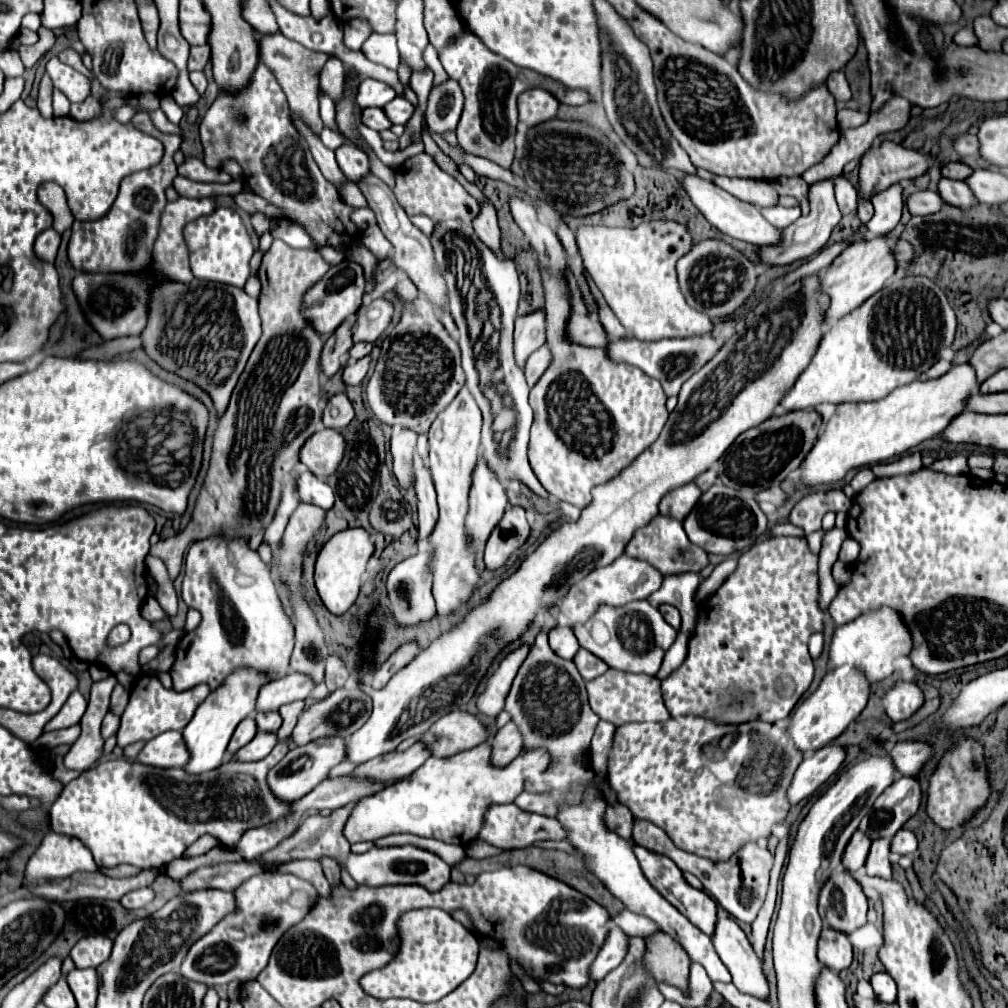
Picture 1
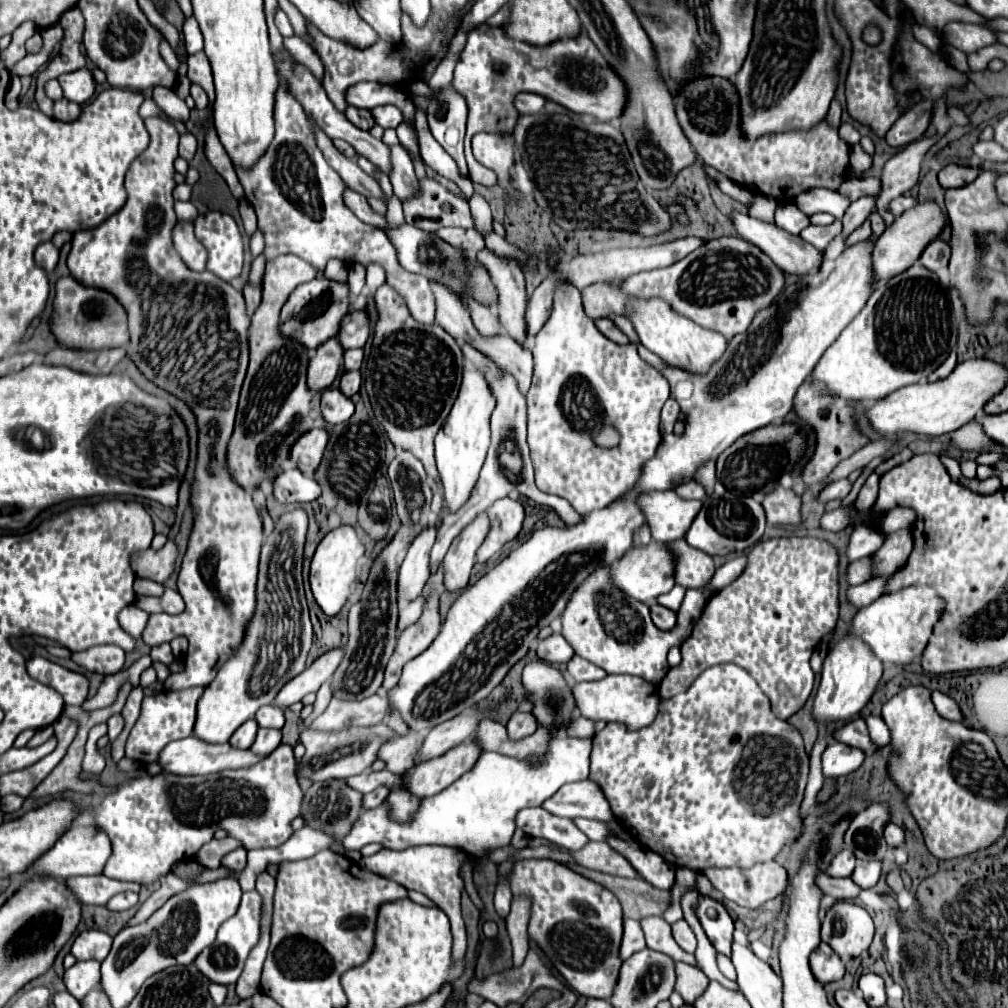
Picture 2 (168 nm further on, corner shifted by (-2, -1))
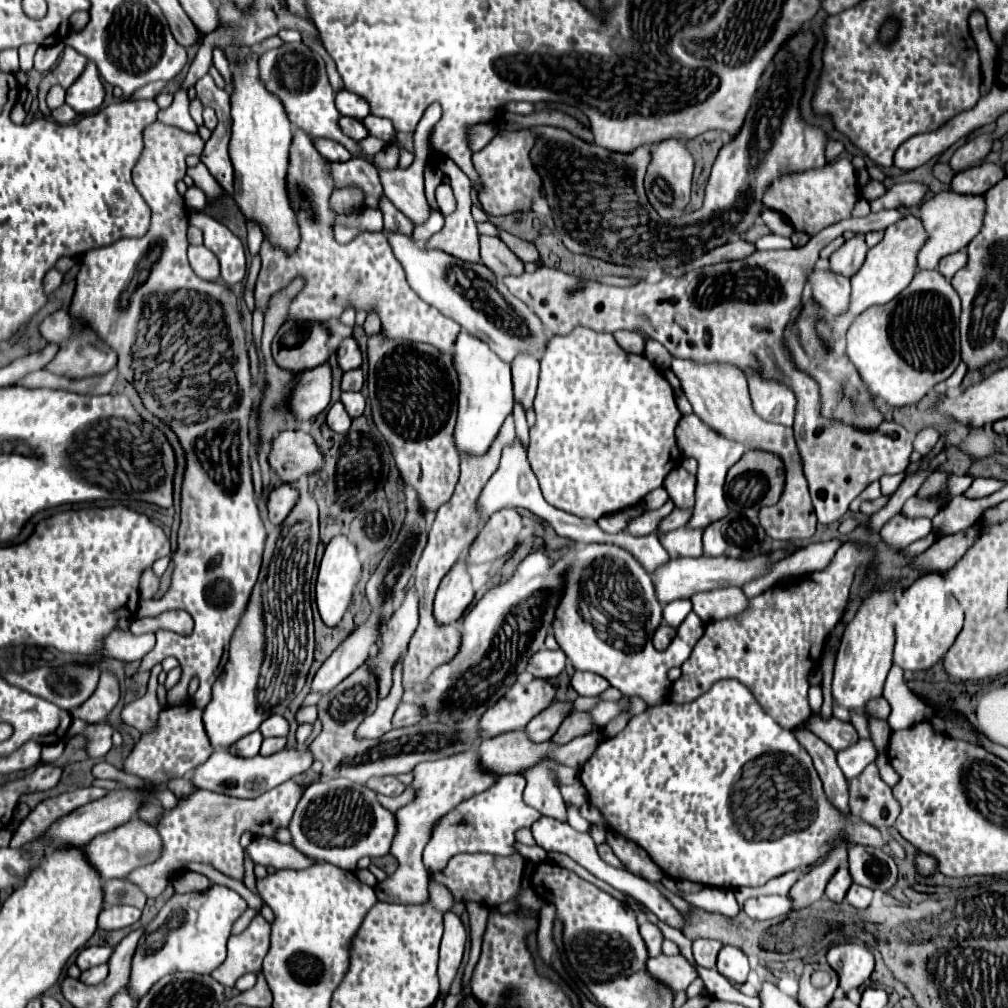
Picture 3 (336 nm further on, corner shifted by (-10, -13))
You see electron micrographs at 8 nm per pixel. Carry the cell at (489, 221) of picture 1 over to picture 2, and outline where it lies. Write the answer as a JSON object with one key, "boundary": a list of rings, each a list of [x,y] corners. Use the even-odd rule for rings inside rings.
{"boundary":[[[488,249],[478,253],[480,263],[488,269],[492,283],[498,291],[498,319],[502,329],[522,343],[524,349],[530,349],[526,339],[526,281],[522,269],[516,261],[502,261]]]}

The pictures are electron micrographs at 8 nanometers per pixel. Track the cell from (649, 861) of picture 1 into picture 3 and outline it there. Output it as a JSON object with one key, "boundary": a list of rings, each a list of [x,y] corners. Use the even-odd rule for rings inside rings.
{"boundary":[[[724,945],[718,953],[718,971],[728,977],[730,981],[738,981],[744,983],[748,977],[748,957],[742,953],[742,949],[734,947],[734,945]]]}

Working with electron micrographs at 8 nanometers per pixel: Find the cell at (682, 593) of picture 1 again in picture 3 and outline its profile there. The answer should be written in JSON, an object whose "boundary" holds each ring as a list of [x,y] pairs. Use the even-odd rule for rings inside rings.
{"boundary":[[[678,599],[678,601],[672,601],[664,607],[664,621],[670,625],[670,627],[678,627],[686,615],[692,611],[692,603],[690,599]]]}

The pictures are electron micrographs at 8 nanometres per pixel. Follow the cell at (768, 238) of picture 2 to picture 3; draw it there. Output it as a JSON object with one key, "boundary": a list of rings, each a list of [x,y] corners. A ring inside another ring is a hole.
{"boundary":[[[828,267],[822,269],[810,269],[808,271],[808,285],[812,289],[814,301],[828,313],[842,313],[842,309],[848,305],[850,299],[850,279],[834,273]]]}

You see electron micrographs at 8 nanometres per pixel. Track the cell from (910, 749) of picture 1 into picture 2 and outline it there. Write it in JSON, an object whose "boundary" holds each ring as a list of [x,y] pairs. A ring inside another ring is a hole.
{"boundary":[[[856,717],[856,719],[852,719],[850,723],[838,727],[838,729],[832,733],[832,737],[834,737],[836,741],[842,741],[842,743],[846,743],[846,745],[852,745],[852,747],[862,749],[864,753],[872,753],[872,751],[874,751],[874,743],[872,743],[870,737],[868,737],[866,723],[864,723],[862,717]]]}

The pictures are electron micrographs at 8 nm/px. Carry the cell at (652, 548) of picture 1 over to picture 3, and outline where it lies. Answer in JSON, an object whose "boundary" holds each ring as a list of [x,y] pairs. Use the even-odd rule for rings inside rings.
{"boundary":[[[718,587],[712,591],[694,593],[690,601],[694,605],[694,613],[704,623],[730,617],[746,607],[746,595],[738,587]]]}

